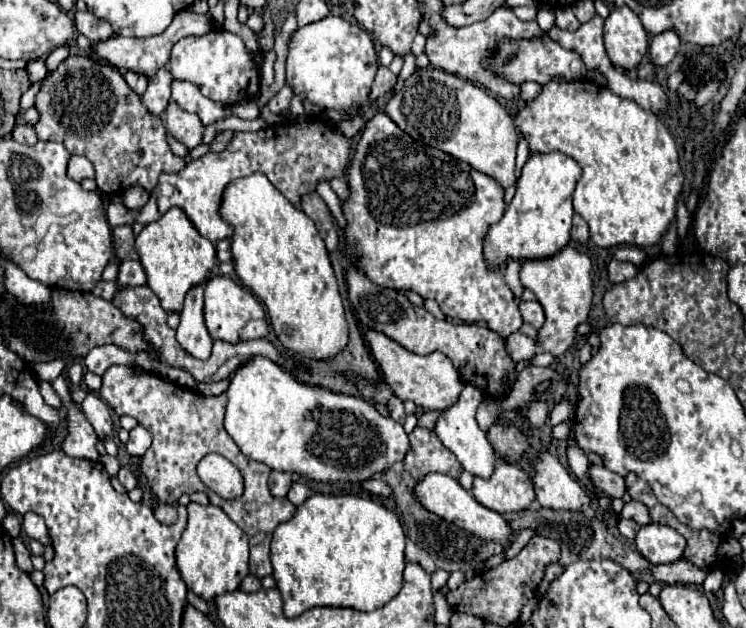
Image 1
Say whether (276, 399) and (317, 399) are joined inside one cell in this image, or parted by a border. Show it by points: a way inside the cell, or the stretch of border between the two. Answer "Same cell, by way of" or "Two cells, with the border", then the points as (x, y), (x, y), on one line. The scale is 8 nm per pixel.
Same cell, by way of (297, 393)

